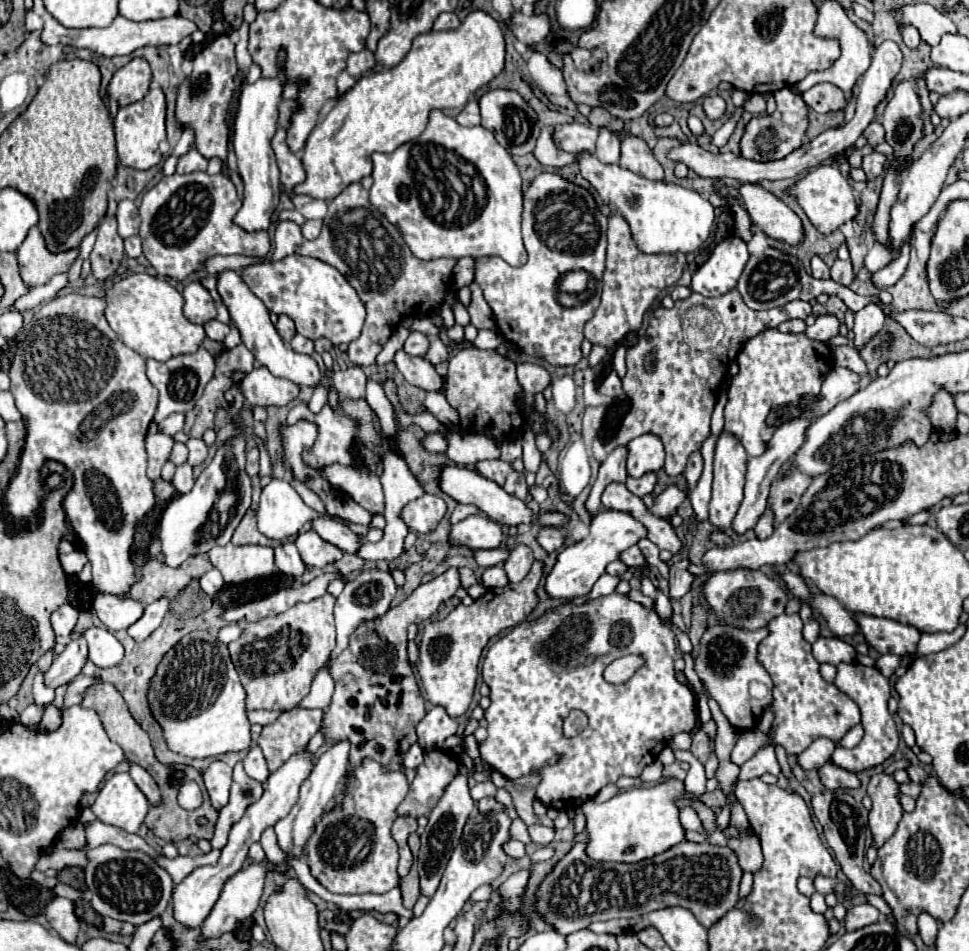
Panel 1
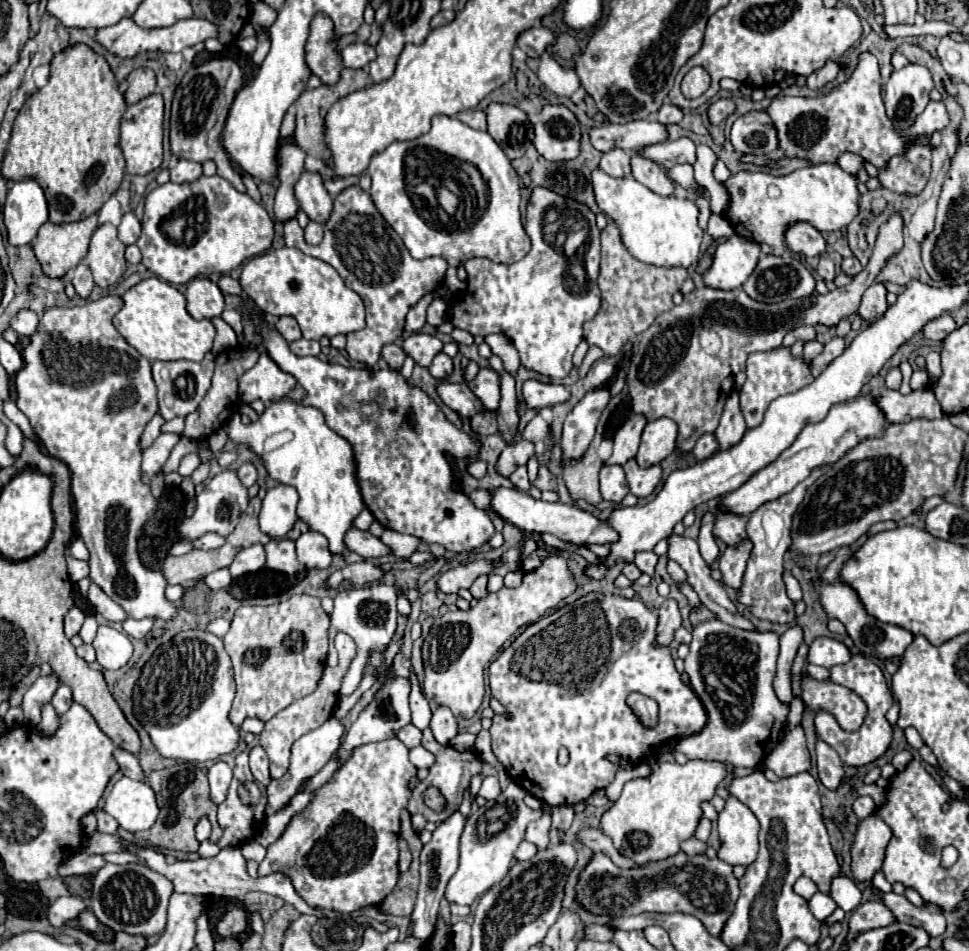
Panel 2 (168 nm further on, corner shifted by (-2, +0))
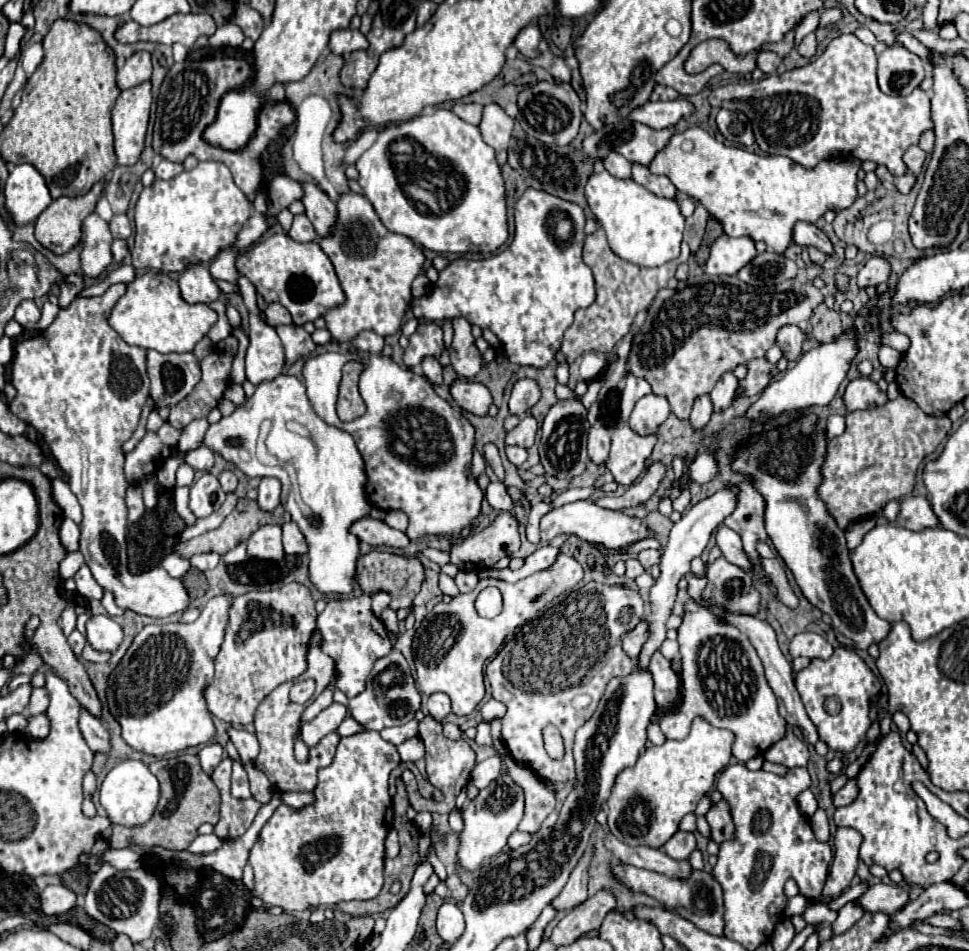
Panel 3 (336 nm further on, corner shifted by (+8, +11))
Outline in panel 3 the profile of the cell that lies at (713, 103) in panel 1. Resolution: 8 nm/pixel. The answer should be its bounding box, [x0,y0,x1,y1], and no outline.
[708,33,934,177]

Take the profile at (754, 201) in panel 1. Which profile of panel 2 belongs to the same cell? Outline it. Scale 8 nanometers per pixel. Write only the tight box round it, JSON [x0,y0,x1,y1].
[784,222,826,256]

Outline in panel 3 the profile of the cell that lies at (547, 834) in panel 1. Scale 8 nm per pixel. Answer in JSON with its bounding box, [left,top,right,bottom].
[506,755,556,833]

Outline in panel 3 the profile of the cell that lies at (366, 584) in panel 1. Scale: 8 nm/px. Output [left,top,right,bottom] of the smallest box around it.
[318,595,392,697]

